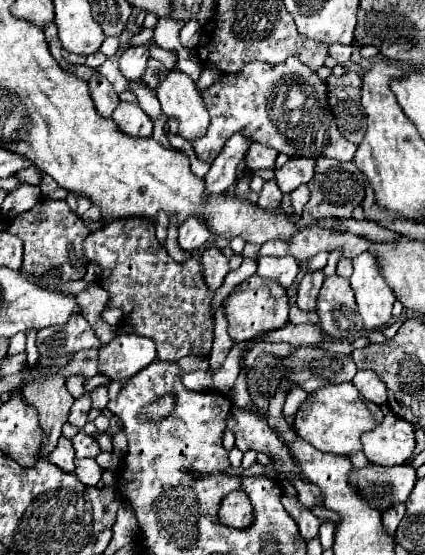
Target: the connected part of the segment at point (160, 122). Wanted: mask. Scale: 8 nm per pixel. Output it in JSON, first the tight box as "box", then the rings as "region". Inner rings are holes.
{"box":[153,114,169,147],"region":[[[162,114],[154,121],[153,127],[153,139],[157,139],[157,141],[159,141],[161,145],[165,145],[165,147],[169,147],[169,141],[167,141],[167,137],[165,137],[165,133],[163,133],[163,128],[167,119],[168,117],[165,114]]]}

